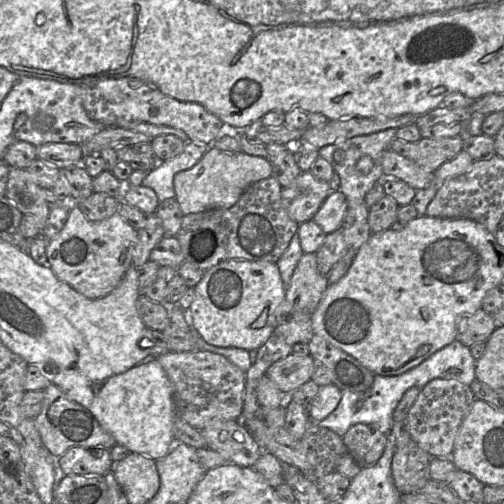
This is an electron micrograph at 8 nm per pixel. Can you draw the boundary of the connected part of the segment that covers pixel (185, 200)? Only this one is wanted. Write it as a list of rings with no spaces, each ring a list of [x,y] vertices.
[[[209,146],[194,167],[175,175],[175,198],[184,215],[211,209],[229,209],[250,185],[271,176],[272,165],[266,158],[244,152],[224,152]]]

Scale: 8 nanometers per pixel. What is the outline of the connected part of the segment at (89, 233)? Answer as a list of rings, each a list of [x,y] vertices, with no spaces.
[[[69,205],[69,216],[62,230],[46,247],[49,267],[55,275],[77,292],[90,299],[102,298],[120,283],[133,265],[133,254],[138,243],[137,231],[117,213],[110,218],[93,222],[75,205]]]

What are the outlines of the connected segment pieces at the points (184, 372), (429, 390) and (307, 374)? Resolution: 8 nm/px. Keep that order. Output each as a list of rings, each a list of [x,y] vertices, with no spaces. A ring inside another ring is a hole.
[[[169,351],[159,362],[170,380],[176,415],[198,431],[213,420],[241,420],[246,374],[225,357],[207,351]]]
[[[431,380],[421,389],[408,412],[407,428],[411,439],[433,458],[451,459],[456,435],[475,399],[470,387],[457,380]]]
[[[288,355],[274,363],[267,376],[277,385],[284,395],[289,396],[295,389],[311,380],[316,361],[309,356]]]

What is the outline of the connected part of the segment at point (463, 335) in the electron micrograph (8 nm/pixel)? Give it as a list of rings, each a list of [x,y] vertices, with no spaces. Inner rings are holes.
[[[480,308],[475,313],[460,318],[456,340],[470,348],[476,343],[487,342],[495,329],[492,315]]]

